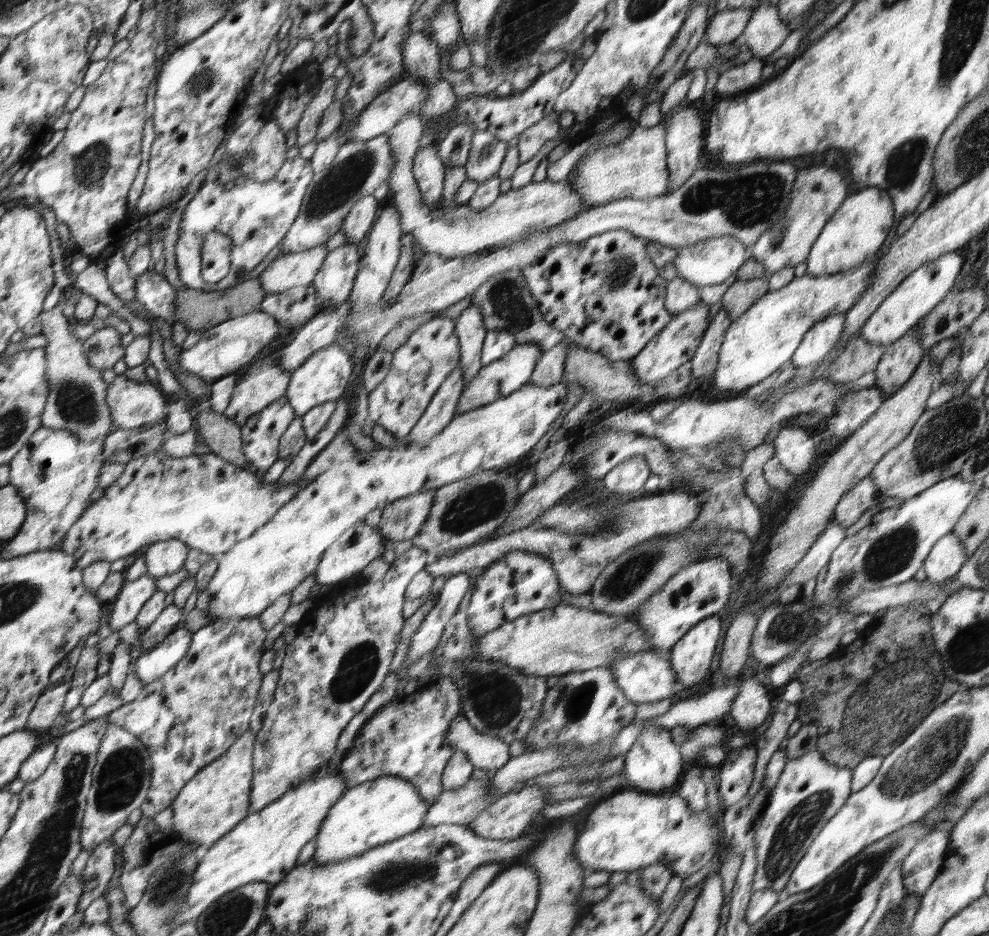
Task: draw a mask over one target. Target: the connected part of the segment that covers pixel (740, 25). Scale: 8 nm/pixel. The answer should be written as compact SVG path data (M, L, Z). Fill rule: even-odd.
M751 8L714 13L707 27L706 42L720 45L740 40L741 34L745 31L752 15L753 10Z

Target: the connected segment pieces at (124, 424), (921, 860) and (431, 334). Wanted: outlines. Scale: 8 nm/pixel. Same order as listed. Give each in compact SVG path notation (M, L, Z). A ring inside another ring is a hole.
M122 374L109 384L108 404L117 428L157 426L165 416L170 397L149 382L137 382Z
M934 829L903 860L903 881L907 893L922 896L941 872L950 847L950 832Z
M448 317L431 318L393 352L391 369L382 383L369 392L368 420L384 426L397 438L408 436L442 381L460 362L460 337L456 325Z

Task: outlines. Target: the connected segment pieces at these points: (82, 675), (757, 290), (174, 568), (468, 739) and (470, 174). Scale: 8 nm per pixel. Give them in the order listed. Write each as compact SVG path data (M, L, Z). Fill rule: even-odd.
M96 644L93 647L85 647L79 663L75 668L75 676L70 682L71 691L67 696L64 715L70 715L72 710L82 706L82 700L86 691L92 687L92 684L99 678L98 666L100 666L100 646Z
M768 278L738 280L735 281L735 283L726 290L724 296L722 296L720 307L727 312L730 320L734 322L768 292Z
M176 538L151 545L147 554L149 574L158 579L180 572L186 566L191 549L187 542Z
M463 716L449 724L445 744L465 752L476 768L487 769L489 773L511 759L509 744L499 737L478 732Z
M475 130L470 141L470 156L463 167L466 179L482 184L496 178L508 149L508 143L496 139L491 132Z

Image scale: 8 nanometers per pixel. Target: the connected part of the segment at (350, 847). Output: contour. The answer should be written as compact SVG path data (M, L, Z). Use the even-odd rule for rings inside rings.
M387 775L349 788L327 814L316 840L313 857L318 864L339 861L410 835L422 827L429 807L430 804L410 781L394 776Z

